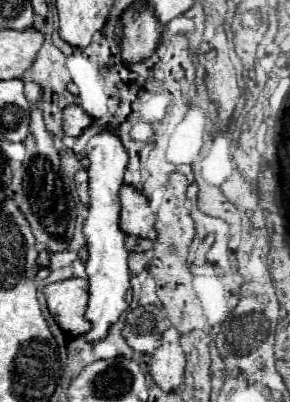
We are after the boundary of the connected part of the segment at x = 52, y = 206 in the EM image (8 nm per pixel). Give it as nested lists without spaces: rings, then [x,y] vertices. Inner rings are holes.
[[[40,109],[32,111],[30,131],[28,131],[28,137],[24,143],[26,143],[24,195],[26,195],[28,203],[20,205],[20,209],[24,211],[38,243],[42,243],[50,253],[66,251],[72,241],[72,235],[74,235],[76,207],[74,207],[74,199],[70,195],[70,183],[60,169],[60,155],[52,145],[52,135],[46,131],[46,127],[42,123]]]

